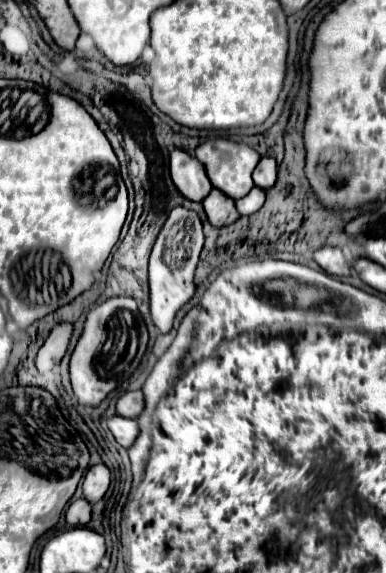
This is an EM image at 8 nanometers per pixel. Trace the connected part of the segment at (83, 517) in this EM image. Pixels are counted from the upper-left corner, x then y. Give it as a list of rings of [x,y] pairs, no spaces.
[[[85,498],[73,500],[65,512],[65,518],[71,526],[85,526],[91,520],[91,504]]]

